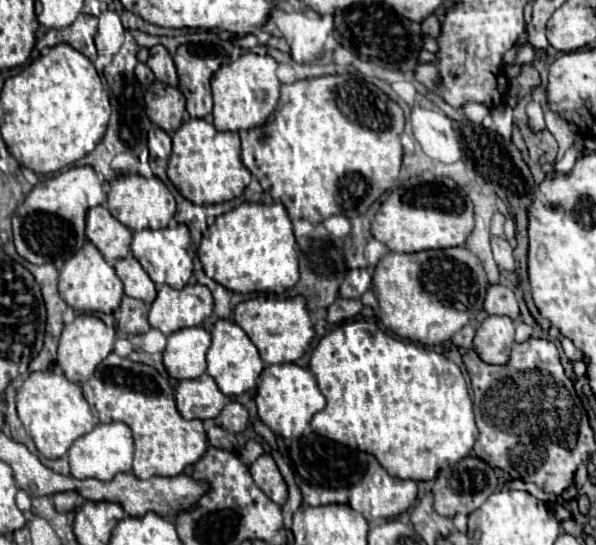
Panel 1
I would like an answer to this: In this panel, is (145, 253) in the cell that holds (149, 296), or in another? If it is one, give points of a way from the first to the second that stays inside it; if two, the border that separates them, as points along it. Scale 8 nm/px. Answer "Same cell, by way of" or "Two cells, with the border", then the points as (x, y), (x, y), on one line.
Two cells, with the border (131, 254), (138, 260), (142, 269), (148, 273), (150, 279), (157, 286)

